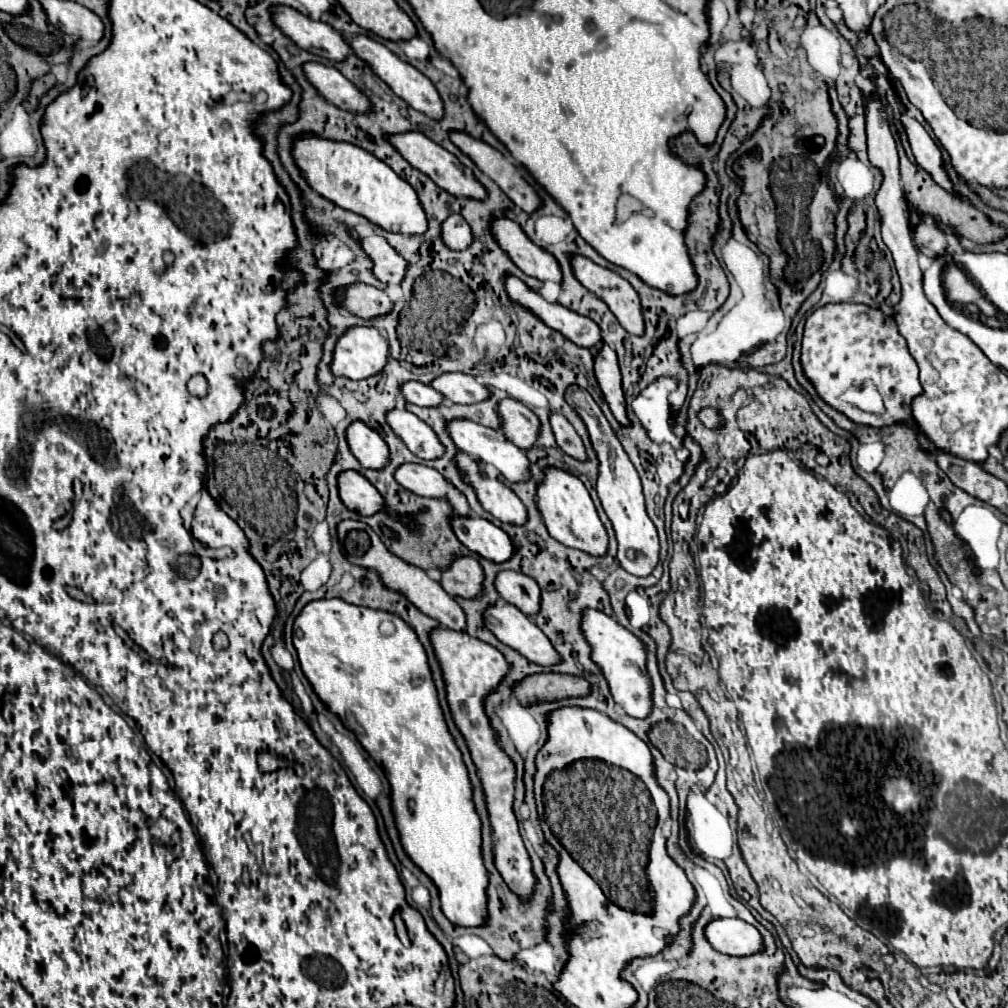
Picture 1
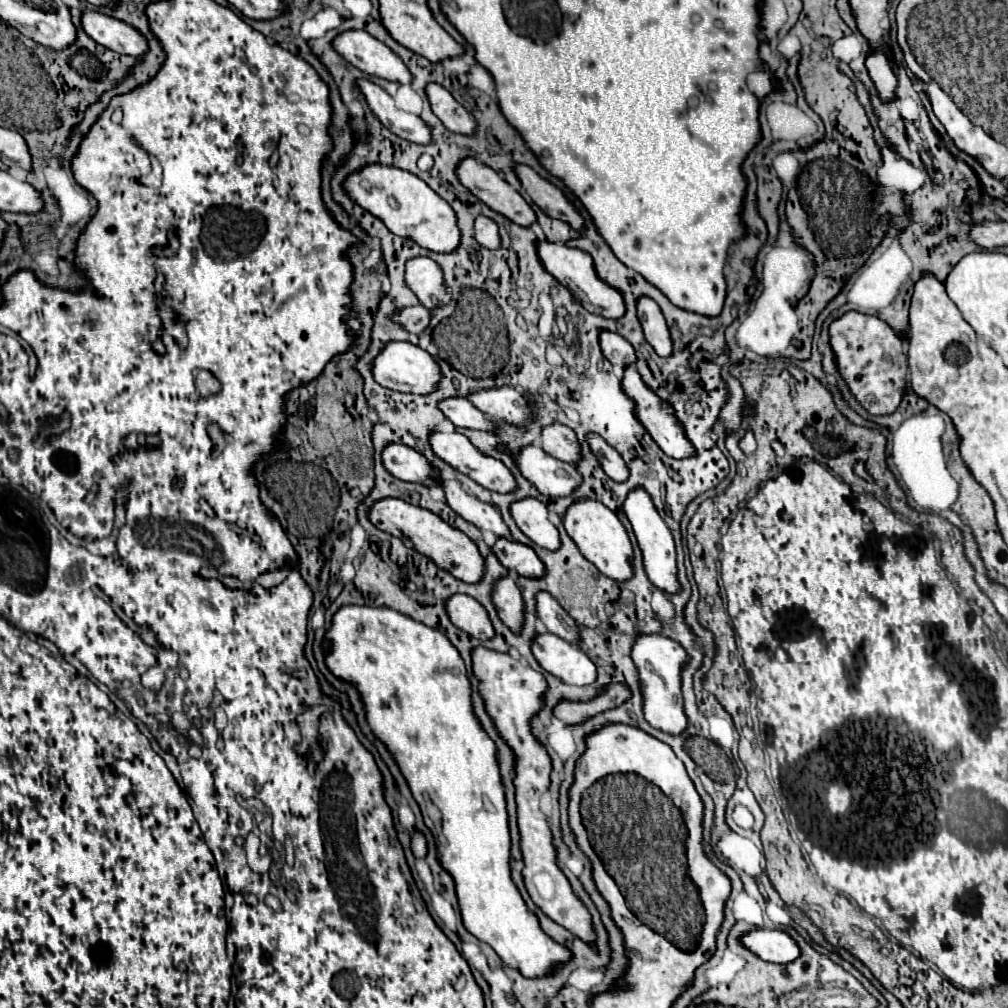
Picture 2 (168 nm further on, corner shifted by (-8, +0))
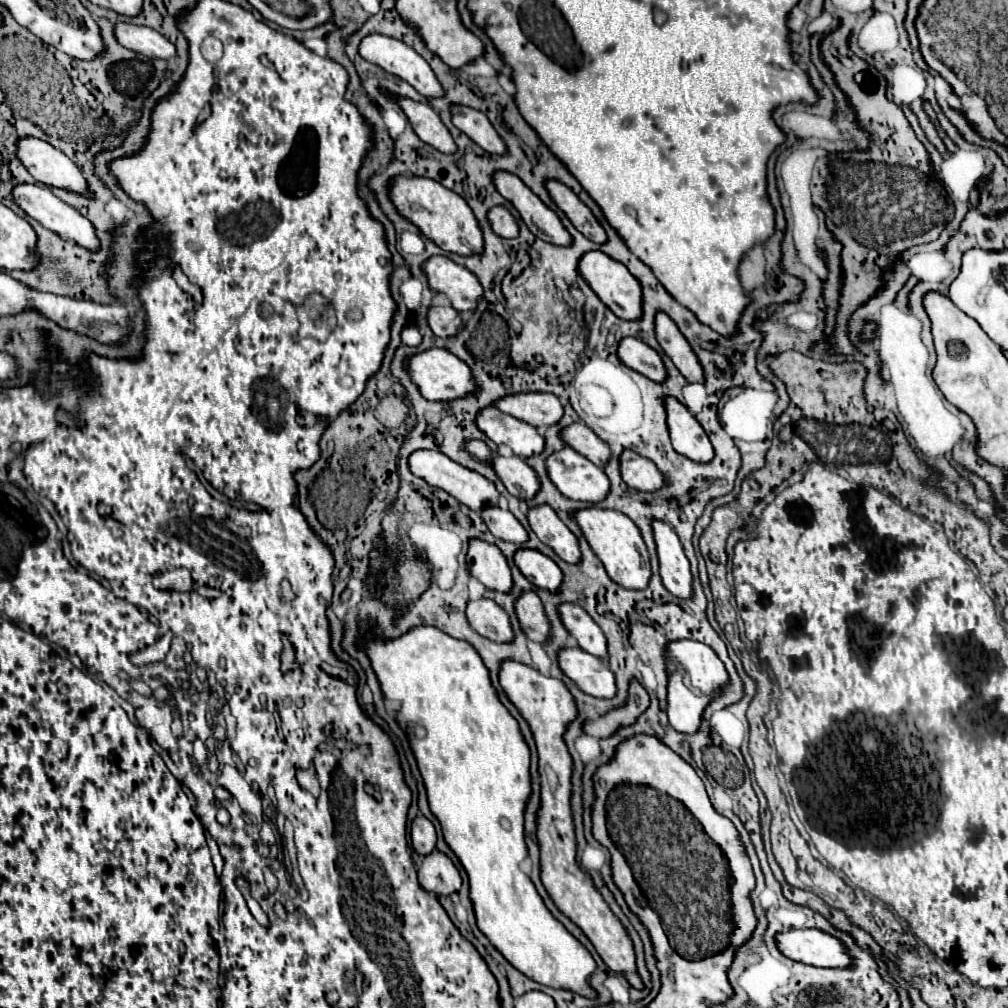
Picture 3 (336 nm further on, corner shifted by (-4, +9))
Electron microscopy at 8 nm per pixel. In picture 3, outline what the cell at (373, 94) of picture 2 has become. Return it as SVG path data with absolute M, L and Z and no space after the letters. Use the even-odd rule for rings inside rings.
M398 99L398 103L410 119L412 129L424 143L432 145L440 153L456 153L456 143L450 131L428 103L416 103L412 99Z

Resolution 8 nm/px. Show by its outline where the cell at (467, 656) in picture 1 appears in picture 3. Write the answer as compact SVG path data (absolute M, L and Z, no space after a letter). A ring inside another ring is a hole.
M504 661L500 669L500 685L506 691L508 699L518 707L522 717L528 721L536 745L538 745L538 769L542 781L542 807L538 811L538 845L540 845L540 865L542 865L542 883L550 893L556 907L570 917L594 943L604 963L618 975L624 975L634 989L644 989L640 975L636 973L636 953L634 943L620 923L620 919L612 913L602 893L596 889L592 877L584 873L576 865L576 833L572 821L572 757L564 743L564 733L568 725L578 717L578 705L572 693L560 679L546 677L540 671L516 663Z

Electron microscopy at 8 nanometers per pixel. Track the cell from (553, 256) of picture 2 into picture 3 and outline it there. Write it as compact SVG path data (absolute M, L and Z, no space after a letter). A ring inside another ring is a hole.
M590 251L590 253L586 253L580 259L578 271L590 283L590 287L596 291L596 295L602 299L602 303L608 305L620 319L638 321L644 315L644 311L642 311L642 289L640 289L640 281L636 281L636 277L632 277L632 273L622 263L610 259L602 251Z

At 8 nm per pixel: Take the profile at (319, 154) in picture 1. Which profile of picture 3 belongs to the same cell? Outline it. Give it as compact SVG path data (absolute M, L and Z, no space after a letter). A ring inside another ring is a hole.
M398 177L392 183L390 189L392 201L398 207L398 211L412 221L422 235L432 239L440 249L458 253L458 255L478 255L484 251L484 237L482 229L470 209L470 205L454 191L446 189L438 181L424 179L424 177Z

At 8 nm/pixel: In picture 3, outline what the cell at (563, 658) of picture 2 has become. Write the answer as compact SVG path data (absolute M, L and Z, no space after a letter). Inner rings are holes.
M566 647L558 655L560 669L568 675L580 691L598 697L612 699L616 695L616 679L608 663L582 651L580 647Z

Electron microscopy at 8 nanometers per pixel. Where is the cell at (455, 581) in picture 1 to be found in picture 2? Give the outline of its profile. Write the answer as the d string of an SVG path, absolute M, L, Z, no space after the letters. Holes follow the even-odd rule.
M508 572L504 578L498 578L492 588L492 604L500 616L500 620L514 632L520 630L524 618L524 602L520 596L520 588L514 582L514 572Z

